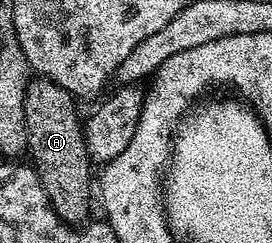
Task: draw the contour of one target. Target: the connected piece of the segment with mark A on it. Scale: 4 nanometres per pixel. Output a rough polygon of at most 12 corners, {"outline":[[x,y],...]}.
{"outline":[[45,78],[24,98],[26,152],[52,210],[81,226],[92,161],[75,97]]}

